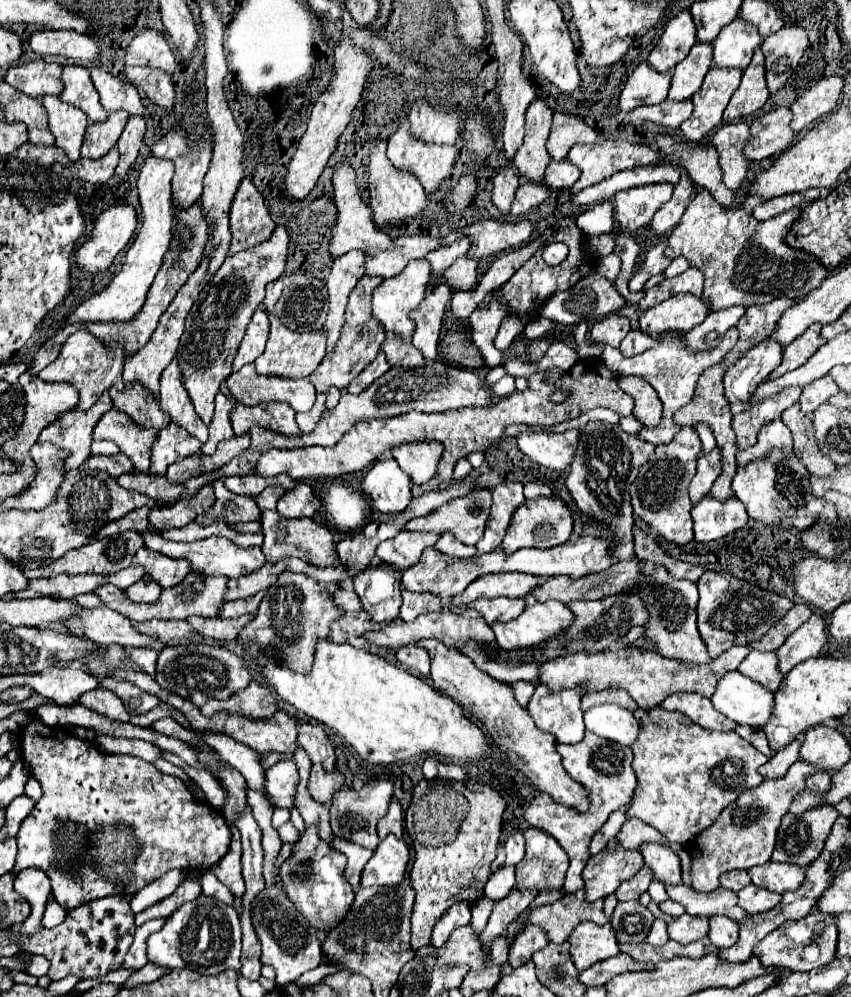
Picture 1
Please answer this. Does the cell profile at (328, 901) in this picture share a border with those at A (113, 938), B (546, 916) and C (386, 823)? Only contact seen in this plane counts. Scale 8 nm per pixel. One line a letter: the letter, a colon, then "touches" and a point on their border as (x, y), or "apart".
A: apart
B: apart
C: apart

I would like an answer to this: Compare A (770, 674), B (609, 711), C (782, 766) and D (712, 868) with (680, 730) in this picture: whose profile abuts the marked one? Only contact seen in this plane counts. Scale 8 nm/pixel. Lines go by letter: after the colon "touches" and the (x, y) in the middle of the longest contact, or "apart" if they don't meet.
A: apart
B: touches (637, 735)
C: touches (760, 766)
D: touches (724, 808)

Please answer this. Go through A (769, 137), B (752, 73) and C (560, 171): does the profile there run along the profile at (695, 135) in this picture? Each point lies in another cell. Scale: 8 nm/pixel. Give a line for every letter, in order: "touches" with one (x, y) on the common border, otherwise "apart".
A: apart
B: touches (732, 95)
C: apart

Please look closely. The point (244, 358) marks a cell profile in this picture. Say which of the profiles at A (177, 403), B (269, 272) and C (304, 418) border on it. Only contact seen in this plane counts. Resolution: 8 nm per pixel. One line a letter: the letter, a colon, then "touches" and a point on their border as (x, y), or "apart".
A: apart
B: touches (243, 337)
C: apart

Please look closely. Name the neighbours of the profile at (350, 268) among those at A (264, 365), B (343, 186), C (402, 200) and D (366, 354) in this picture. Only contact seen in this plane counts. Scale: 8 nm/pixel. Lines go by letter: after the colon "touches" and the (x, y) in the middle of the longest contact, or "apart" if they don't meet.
A: touches (325, 340)
B: touches (359, 250)
C: apart
D: touches (344, 318)

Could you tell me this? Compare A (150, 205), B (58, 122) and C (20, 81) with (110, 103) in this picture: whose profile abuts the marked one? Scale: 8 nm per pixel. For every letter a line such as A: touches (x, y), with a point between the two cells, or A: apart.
A: apart
B: apart
C: apart

